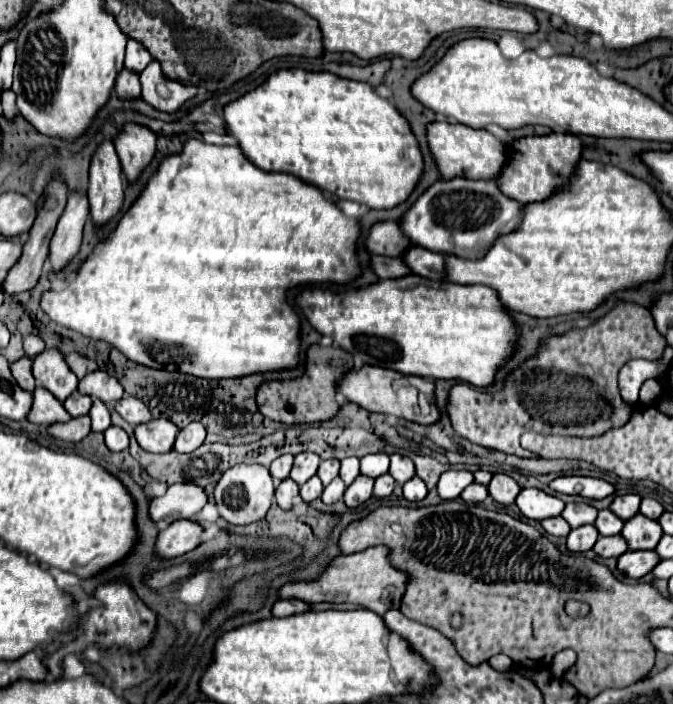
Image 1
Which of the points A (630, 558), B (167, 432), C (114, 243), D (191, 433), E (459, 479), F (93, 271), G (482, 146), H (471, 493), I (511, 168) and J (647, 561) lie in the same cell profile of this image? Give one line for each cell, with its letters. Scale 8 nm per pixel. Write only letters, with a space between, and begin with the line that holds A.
A J
B
C F
D
E
G
H
I

